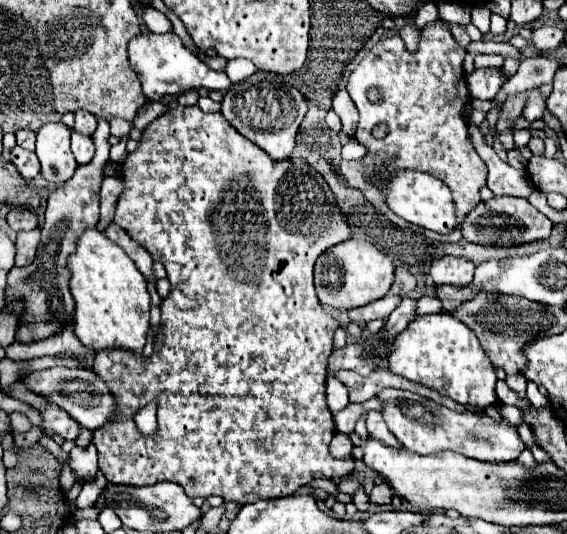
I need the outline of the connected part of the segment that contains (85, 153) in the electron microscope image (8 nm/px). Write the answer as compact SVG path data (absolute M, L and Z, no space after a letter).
M73 131L73 135L71 135L71 151L73 151L73 155L75 155L75 159L77 159L79 165L89 163L93 159L93 155L95 155L93 139L85 137L83 133Z

